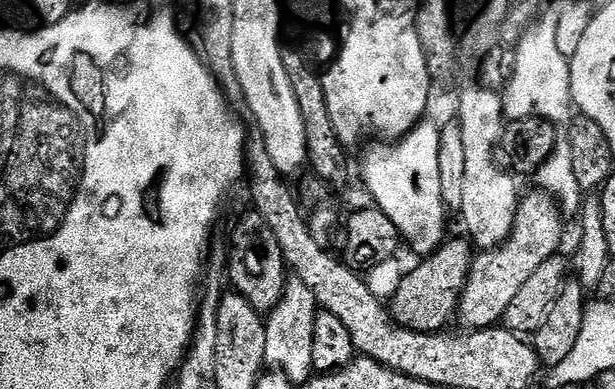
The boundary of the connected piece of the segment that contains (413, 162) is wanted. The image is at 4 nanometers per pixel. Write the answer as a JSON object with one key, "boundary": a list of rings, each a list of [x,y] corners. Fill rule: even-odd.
{"boundary":[[[419,122],[397,142],[385,143],[362,160],[362,180],[374,195],[373,203],[392,218],[392,226],[418,258],[429,257],[448,236],[448,209],[440,194],[440,128],[437,123],[426,123]]]}

